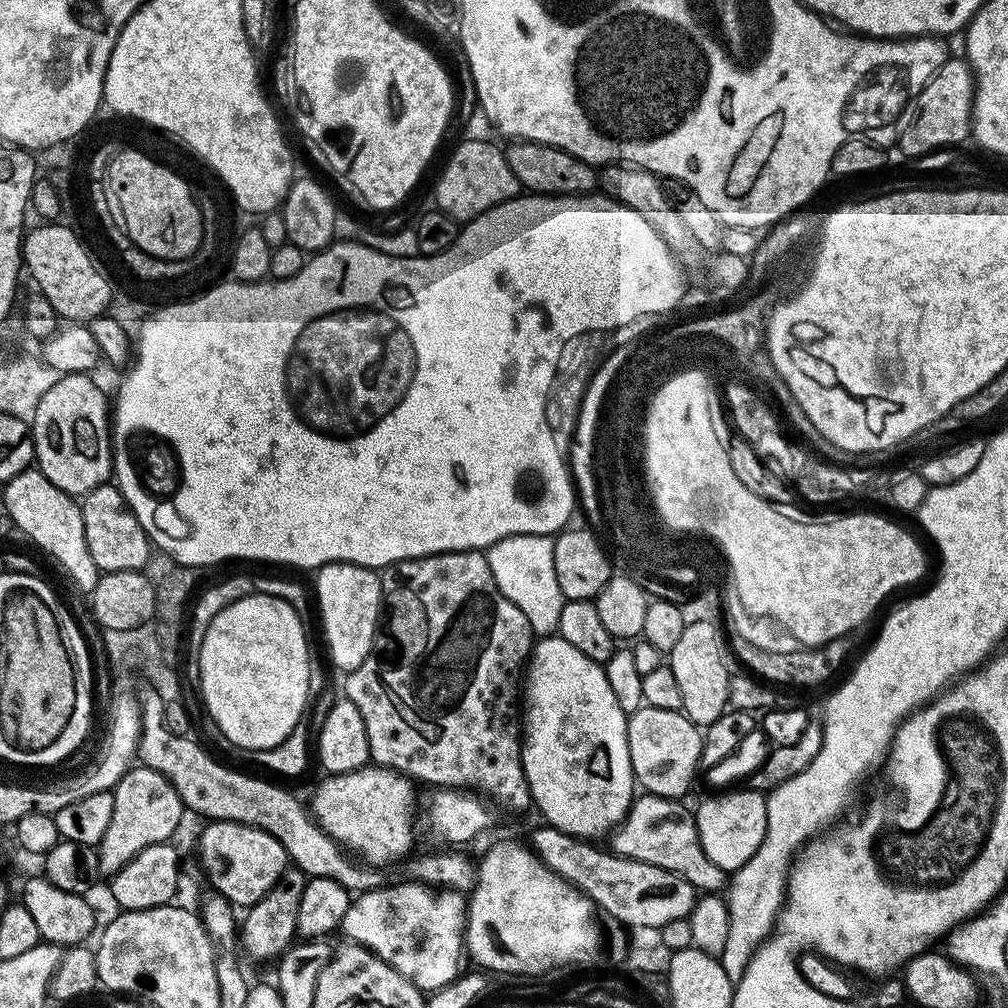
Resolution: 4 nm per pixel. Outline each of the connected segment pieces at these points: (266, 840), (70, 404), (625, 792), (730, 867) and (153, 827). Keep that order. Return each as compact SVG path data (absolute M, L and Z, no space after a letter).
M214 820L203 825L200 832L200 864L212 883L211 891L224 897L233 906L251 906L258 903L275 884L280 883L280 875L288 871L290 861L286 850L270 834L261 828L252 828L249 824L239 824L234 820Z
M69 372L46 394L34 410L32 425L32 441L34 442L35 467L40 469L58 490L73 498L83 498L87 492L98 486L109 483L113 479L114 469L112 458L114 449L110 435L110 396L107 396L98 385L92 381L91 375L82 372Z
M558 634L539 637L528 657L522 704L520 757L532 804L540 807L541 814L548 819L545 821L553 828L581 838L603 837L624 819L638 792L630 762L628 716L622 706L618 706L618 698L614 698L614 690L610 690L603 667L586 658L582 650L570 646L570 642Z
M724 790L712 794L709 800L701 802L694 808L698 838L702 842L702 850L726 874L737 872L750 858L754 858L754 850L762 846L762 838L768 829L765 793L755 790Z
M133 766L128 773L117 782L114 791L114 814L110 814L110 826L106 826L106 834L102 834L98 851L100 853L100 870L105 877L111 878L116 872L130 862L146 846L163 844L173 839L180 819L186 816L182 798L178 798L178 790L158 770L150 770L143 766Z

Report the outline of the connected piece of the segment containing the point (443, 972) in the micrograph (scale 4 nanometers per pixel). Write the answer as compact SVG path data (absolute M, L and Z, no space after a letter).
M388 882L382 888L371 888L368 892L359 893L349 903L338 932L344 935L345 941L369 948L378 958L382 958L382 962L398 970L398 974L402 974L402 978L409 980L414 987L425 994L431 994L442 990L442 986L454 982L461 975L460 956L462 960L468 902L465 893L455 892L452 888L438 888L419 882L403 883Z

